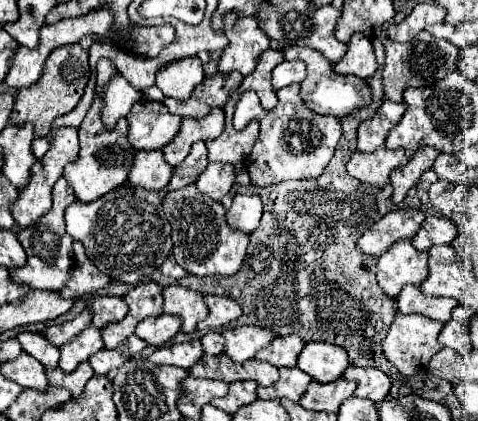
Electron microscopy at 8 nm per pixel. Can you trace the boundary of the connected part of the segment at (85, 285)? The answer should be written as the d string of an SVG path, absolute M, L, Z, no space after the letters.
M73 242L73 252L75 252L75 264L73 264L73 272L69 282L65 284L65 288L59 292L63 298L69 296L85 296L85 294L93 294L99 288L107 286L109 278L103 276L97 266L85 256L83 244L81 242Z

